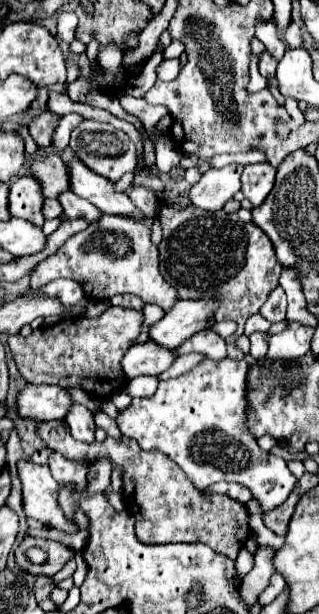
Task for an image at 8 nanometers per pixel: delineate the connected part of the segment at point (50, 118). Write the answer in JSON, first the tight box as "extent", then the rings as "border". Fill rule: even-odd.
{"extent":[27,111,59,149],"border":[[[45,111],[37,117],[33,117],[33,121],[27,125],[27,129],[29,129],[29,135],[33,137],[33,141],[37,143],[37,147],[45,149],[51,145],[57,125],[59,125],[59,117],[55,113]]]}

